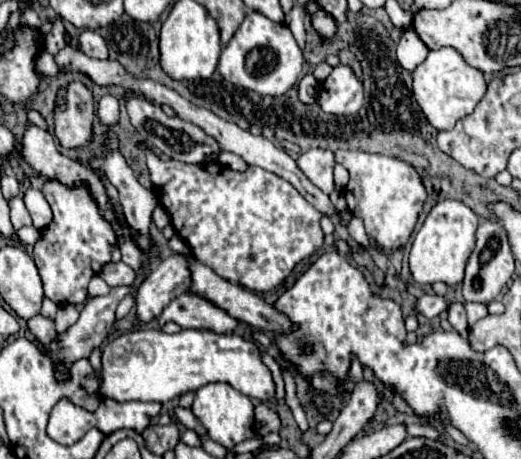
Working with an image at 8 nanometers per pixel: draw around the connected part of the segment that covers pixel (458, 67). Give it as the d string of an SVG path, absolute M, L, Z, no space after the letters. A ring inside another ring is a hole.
M455 48L429 50L427 58L411 72L413 96L427 122L437 130L451 130L455 122L473 112L485 94L485 80L477 68L471 68Z

